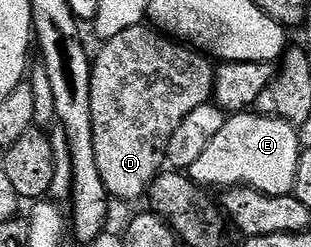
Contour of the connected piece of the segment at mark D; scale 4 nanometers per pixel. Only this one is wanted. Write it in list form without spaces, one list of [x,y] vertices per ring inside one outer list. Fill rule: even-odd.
[[[145,25],[129,28],[129,30],[123,31],[119,35],[115,35],[113,39],[104,42],[100,48],[102,49],[98,55],[94,56],[91,66],[91,98],[93,99],[95,150],[97,151],[97,165],[101,167],[101,183],[105,183],[107,192],[112,198],[120,197],[123,201],[135,201],[138,197],[143,199],[146,198],[147,191],[154,183],[155,178],[164,172],[165,166],[168,164],[167,152],[169,151],[170,140],[176,137],[182,121],[197,107],[201,107],[202,104],[212,100],[215,92],[216,66],[202,52],[182,45],[180,42],[159,33],[158,30]]]

